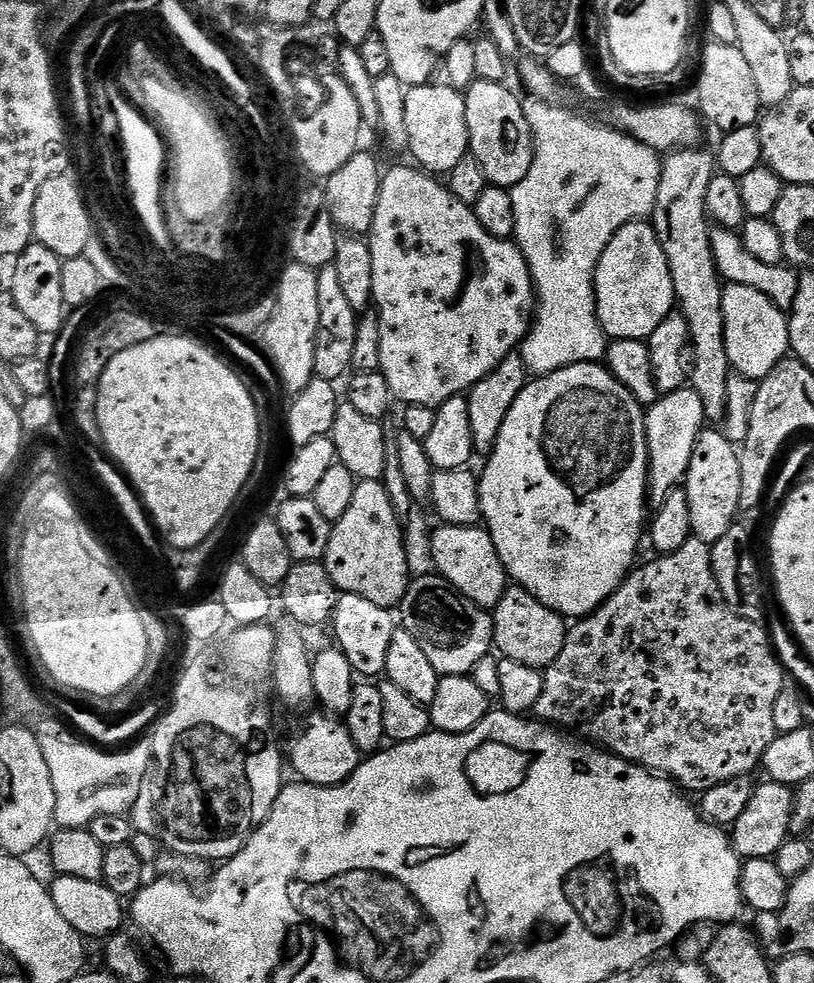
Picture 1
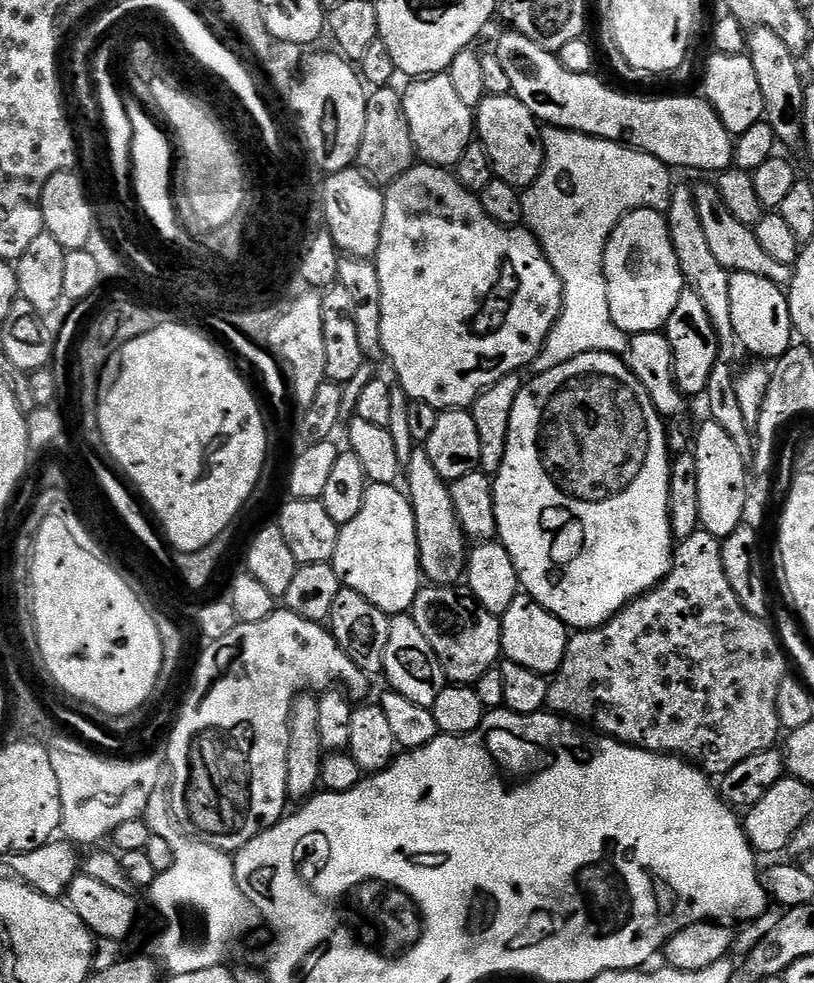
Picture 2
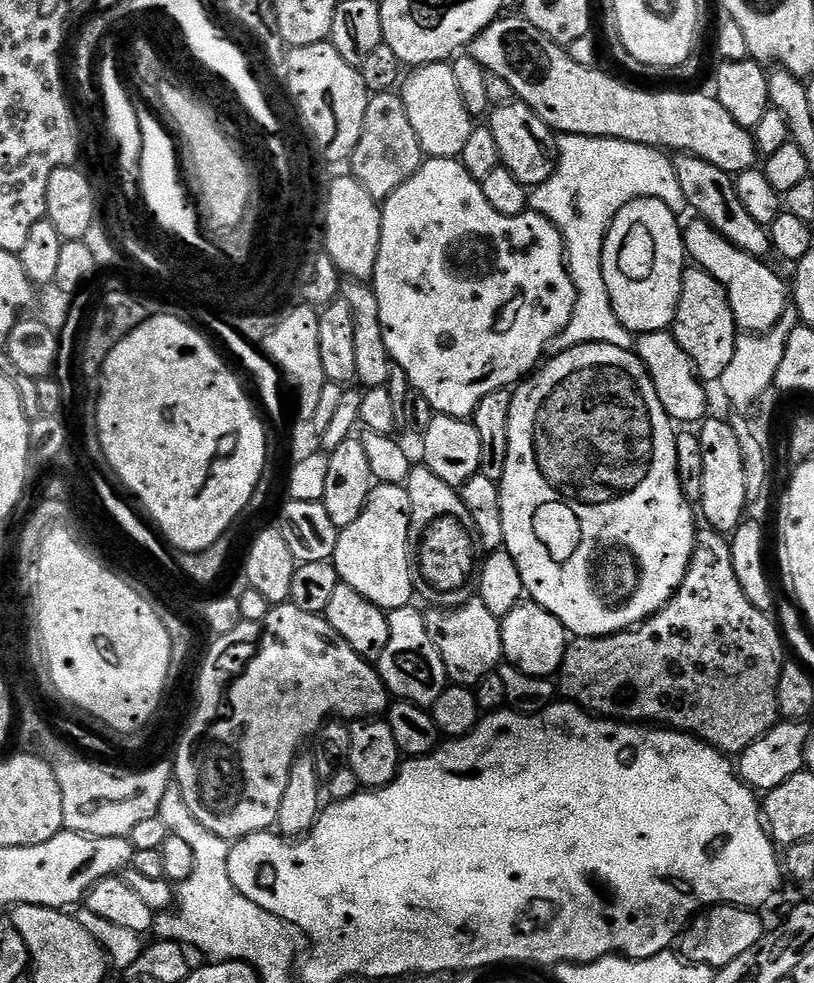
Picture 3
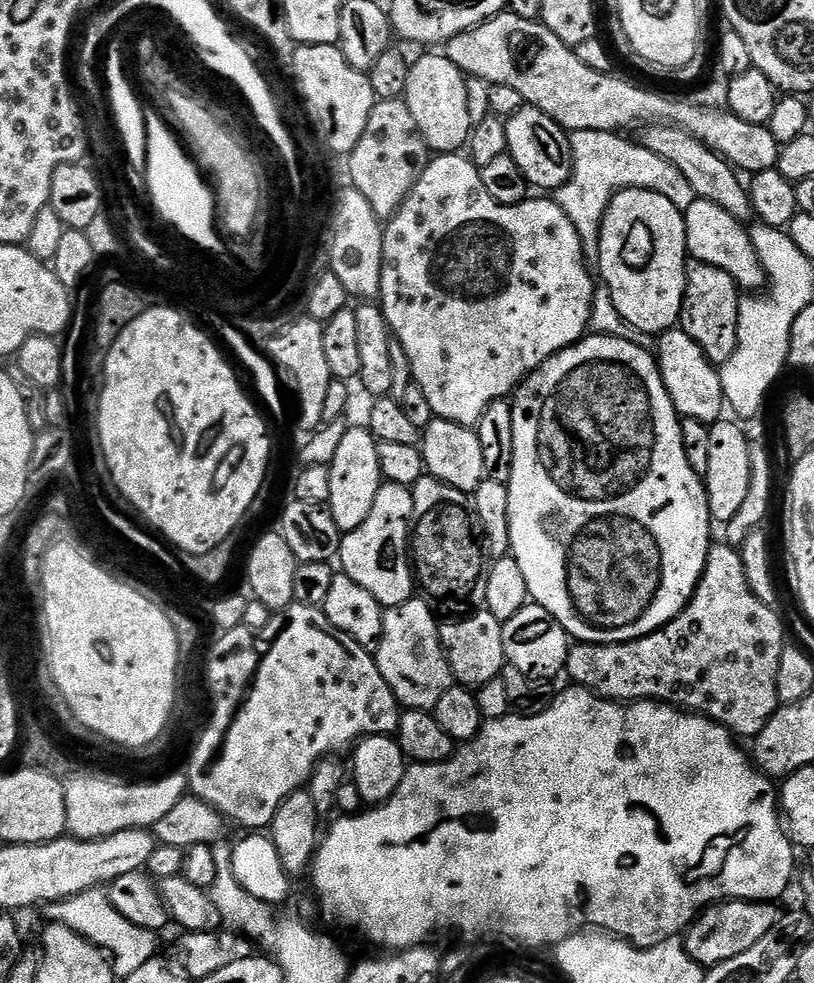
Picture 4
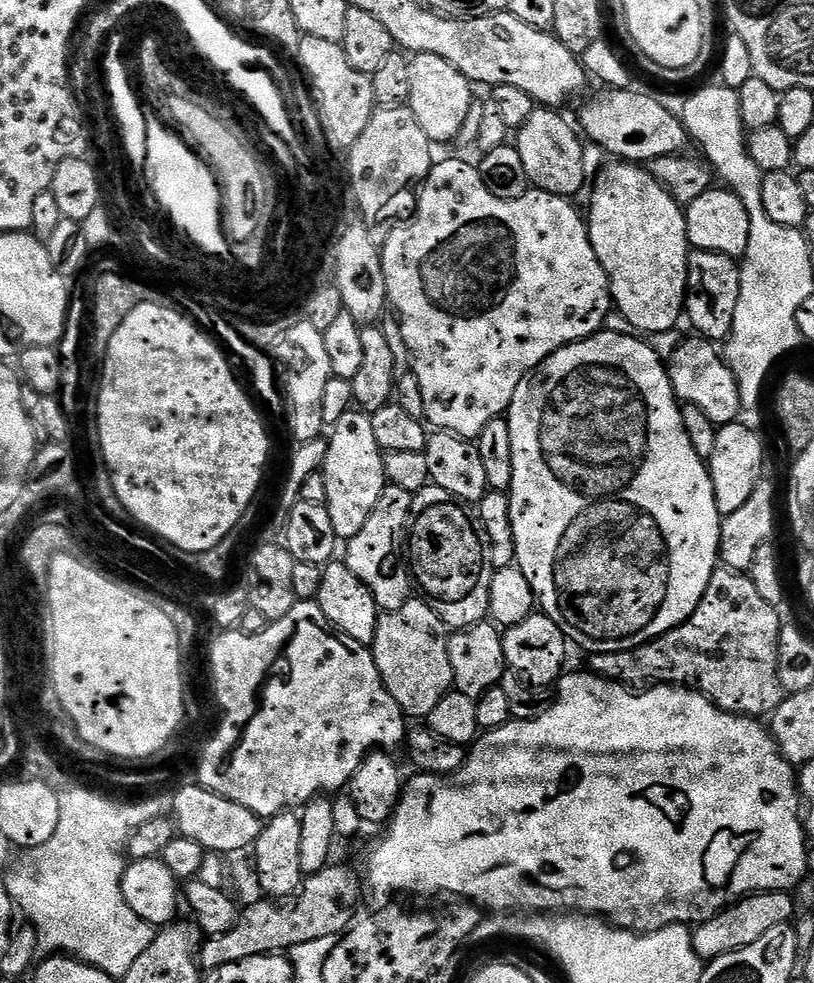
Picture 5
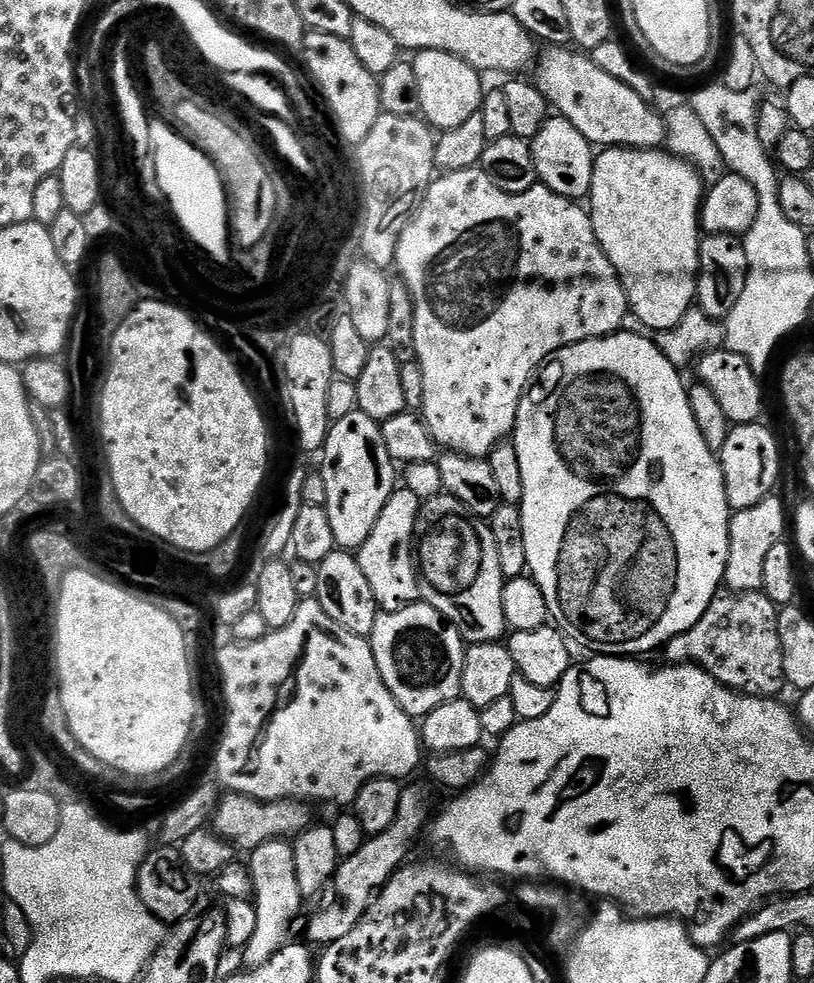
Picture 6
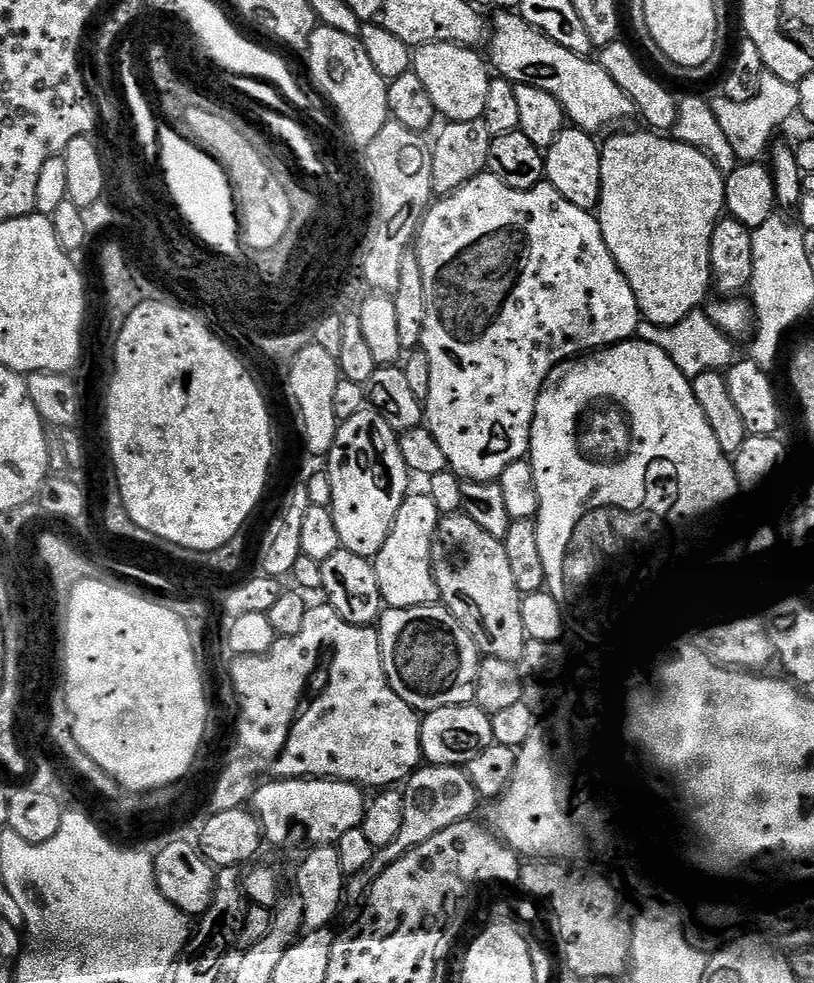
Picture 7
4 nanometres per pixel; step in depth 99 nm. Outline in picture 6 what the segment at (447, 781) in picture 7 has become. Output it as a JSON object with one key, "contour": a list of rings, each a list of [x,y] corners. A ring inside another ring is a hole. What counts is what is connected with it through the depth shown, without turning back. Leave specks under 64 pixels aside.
{"contour":[[[405,783],[401,787],[398,814],[394,814],[394,822],[390,822],[390,827],[382,830],[382,834],[368,836],[364,845],[358,850],[358,854],[350,854],[341,859],[336,873],[332,876],[330,890],[328,890],[333,893],[328,891],[323,893],[324,905],[308,920],[306,940],[309,945],[333,944],[338,942],[338,938],[346,938],[346,934],[350,934],[350,930],[358,926],[358,922],[364,917],[384,883],[409,859],[408,847],[415,842],[416,835],[423,828],[425,831],[430,820],[430,813],[433,811],[431,808],[432,796],[422,785]]]}

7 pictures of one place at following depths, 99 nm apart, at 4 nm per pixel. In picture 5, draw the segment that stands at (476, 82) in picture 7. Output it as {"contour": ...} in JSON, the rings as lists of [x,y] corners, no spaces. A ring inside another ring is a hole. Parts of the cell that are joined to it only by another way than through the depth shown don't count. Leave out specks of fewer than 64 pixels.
{"contour":[[[415,53],[410,60],[410,98],[407,107],[412,109],[414,118],[418,118],[418,126],[422,126],[422,130],[426,130],[426,138],[432,140],[433,145],[440,146],[449,140],[455,141],[456,135],[462,130],[462,122],[466,122],[466,114],[470,114],[470,106],[474,103],[474,85],[458,70],[454,70],[454,66],[450,66],[450,62],[446,62],[446,58],[438,58],[438,54],[422,54]]]}

